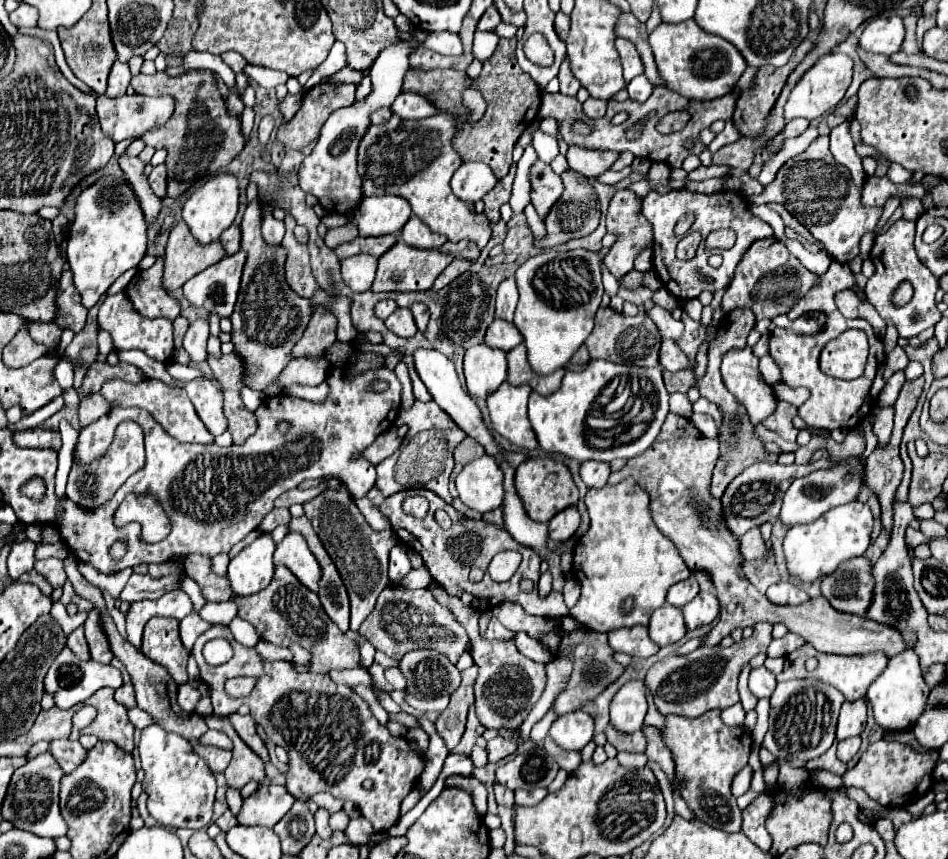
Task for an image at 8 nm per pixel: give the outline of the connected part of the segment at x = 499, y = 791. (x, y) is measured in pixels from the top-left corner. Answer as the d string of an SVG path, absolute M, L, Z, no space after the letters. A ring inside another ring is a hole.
M494 784L494 794L496 794L498 806L508 806L508 808L514 806L514 792L512 790L502 788L500 784Z

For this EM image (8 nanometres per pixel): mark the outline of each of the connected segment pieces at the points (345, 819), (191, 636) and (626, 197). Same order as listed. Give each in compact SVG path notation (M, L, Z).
M340 810L334 814L331 814L329 819L329 824L332 830L340 830L344 831L350 821L349 816L344 812L344 810Z
M192 612L184 620L180 620L180 638L182 638L182 644L186 646L186 650L190 650L194 646L196 638L200 634L204 634L208 628L210 628L210 624L200 620L196 612Z
M628 188L618 190L614 194L614 198L610 200L610 206L608 206L608 212L606 212L606 230L616 234L616 242L612 244L612 248L604 256L604 266L610 270L612 276L616 276L620 280L626 272L630 272L634 268L636 256L652 244L652 226L644 218L642 202L632 190L628 190Z

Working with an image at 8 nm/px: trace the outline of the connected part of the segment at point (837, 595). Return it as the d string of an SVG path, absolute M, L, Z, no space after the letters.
M864 558L848 560L822 580L822 594L838 612L864 616L872 596L870 562Z

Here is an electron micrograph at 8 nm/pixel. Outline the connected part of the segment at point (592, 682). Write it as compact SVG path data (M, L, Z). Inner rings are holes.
M498 604L498 608L492 608L492 614L508 630L520 630L520 632L526 632L530 638L538 640L552 654L552 658L562 658L562 656L570 656L572 658L574 670L572 670L572 674L568 678L568 684L566 684L566 688L558 694L558 698L552 704L552 710L558 716L568 714L568 712L574 712L574 710L580 710L584 704L592 702L612 682L616 682L618 676L622 676L624 670L626 670L622 664L618 664L614 660L614 650L608 644L608 634L588 630L584 624L580 624L572 616L560 618L560 622L556 626L556 632L552 632L552 618L546 618L546 616L530 616L530 614L522 612L520 604Z

